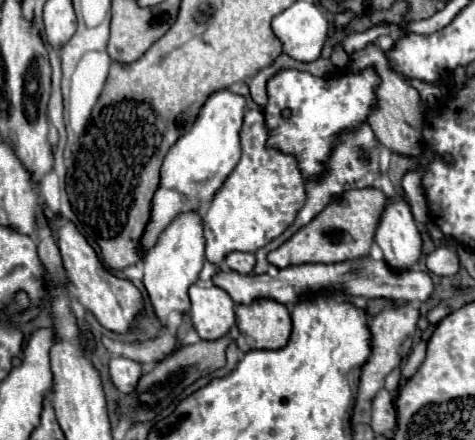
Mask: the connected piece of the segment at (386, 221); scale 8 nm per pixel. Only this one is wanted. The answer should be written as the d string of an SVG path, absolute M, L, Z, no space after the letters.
M389 196L375 230L375 242L391 268L411 268L421 258L421 234L411 214L409 202L401 196Z

